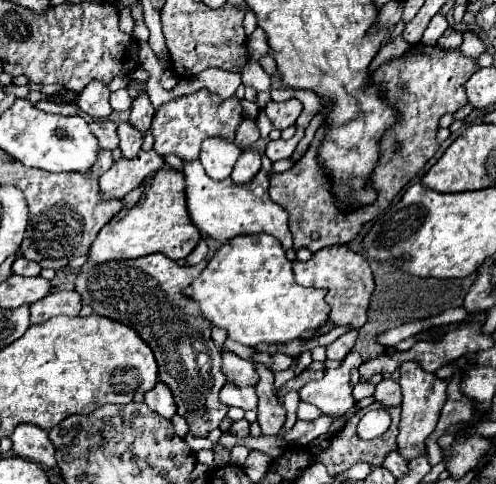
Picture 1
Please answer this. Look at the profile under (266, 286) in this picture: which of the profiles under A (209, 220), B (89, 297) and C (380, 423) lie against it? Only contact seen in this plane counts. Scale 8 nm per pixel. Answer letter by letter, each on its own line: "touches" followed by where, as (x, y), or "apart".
A: touches (257, 233)
B: touches (194, 299)
C: apart

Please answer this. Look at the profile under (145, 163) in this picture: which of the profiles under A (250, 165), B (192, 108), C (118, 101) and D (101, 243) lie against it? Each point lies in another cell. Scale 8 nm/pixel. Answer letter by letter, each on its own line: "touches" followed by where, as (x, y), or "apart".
A: apart
B: touches (157, 152)
C: apart
D: touches (162, 168)

